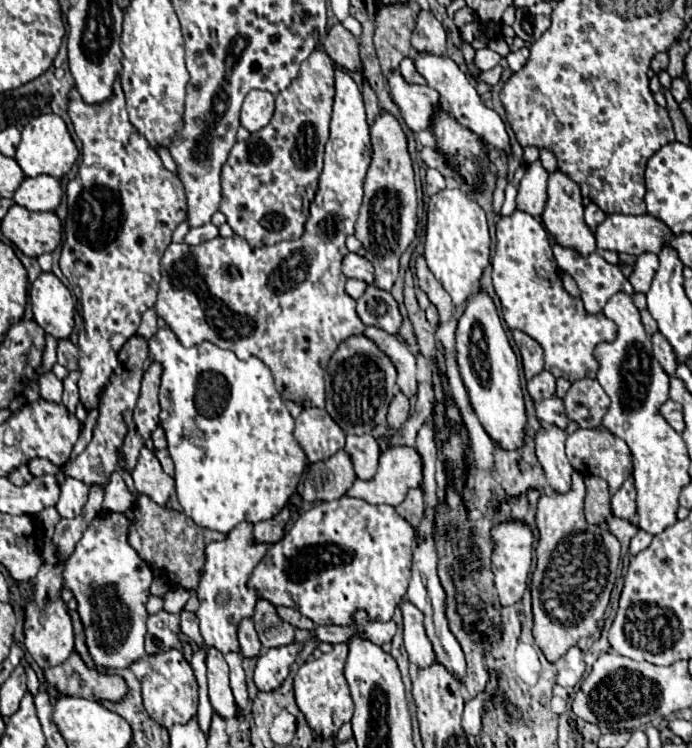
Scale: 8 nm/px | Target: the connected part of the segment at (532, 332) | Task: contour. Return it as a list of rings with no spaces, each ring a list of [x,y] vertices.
[[[515,210],[511,216],[503,216],[497,224],[497,250],[491,260],[493,266],[493,286],[501,300],[501,312],[511,330],[521,330],[537,340],[545,354],[545,370],[551,372],[555,378],[565,378],[575,382],[577,378],[595,378],[599,370],[599,360],[593,356],[595,346],[601,342],[613,342],[617,338],[617,326],[609,320],[603,312],[601,314],[587,314],[583,300],[573,298],[563,288],[563,272],[553,262],[553,252],[549,244],[549,236],[545,226],[533,218],[531,214]]]

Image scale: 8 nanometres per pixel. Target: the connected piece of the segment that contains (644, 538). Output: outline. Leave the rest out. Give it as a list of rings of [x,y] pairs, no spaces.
[[[639,530],[639,532],[633,536],[633,540],[631,540],[629,554],[631,554],[631,556],[637,556],[641,550],[645,550],[645,548],[651,544],[651,540],[653,540],[653,536],[651,536],[651,534],[647,534],[647,532]]]

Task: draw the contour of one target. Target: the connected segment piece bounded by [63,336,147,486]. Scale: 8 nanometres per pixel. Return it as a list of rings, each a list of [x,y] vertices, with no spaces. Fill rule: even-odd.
[[[139,336],[129,338],[129,342],[123,346],[123,350],[119,354],[121,364],[115,368],[115,372],[111,376],[111,382],[109,382],[105,394],[101,396],[99,420],[97,420],[97,426],[93,430],[93,440],[89,442],[89,446],[75,460],[69,460],[63,466],[65,476],[77,478],[77,480],[81,480],[81,482],[85,482],[89,486],[91,484],[101,484],[101,486],[107,484],[111,472],[115,472],[115,468],[117,468],[123,438],[127,434],[127,424],[125,424],[125,418],[123,418],[123,410],[137,404],[139,384],[141,384],[141,378],[143,378],[143,368],[141,366],[143,366],[145,358],[147,358],[147,342],[143,338],[139,338]]]

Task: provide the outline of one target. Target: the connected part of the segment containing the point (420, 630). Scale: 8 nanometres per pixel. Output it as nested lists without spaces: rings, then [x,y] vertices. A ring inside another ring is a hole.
[[[403,602],[401,612],[405,622],[405,650],[409,654],[409,662],[419,668],[429,668],[435,664],[435,654],[425,634],[421,610],[417,610],[411,602]]]

